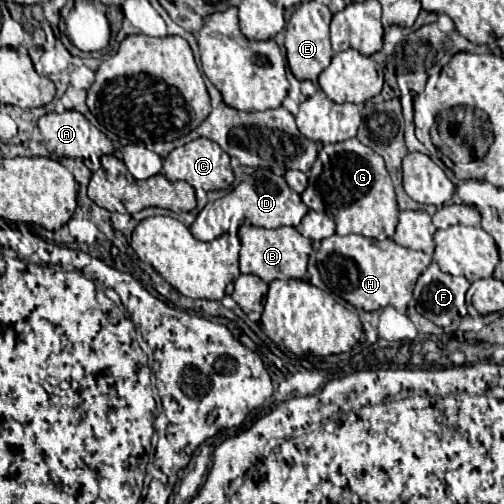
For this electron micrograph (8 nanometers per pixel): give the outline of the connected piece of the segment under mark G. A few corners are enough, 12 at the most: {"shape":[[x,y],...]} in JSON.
{"shape":[[325,144],[301,194],[337,234],[391,238],[399,208],[383,158]]}

